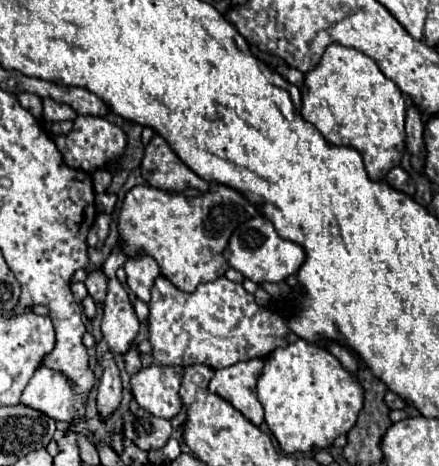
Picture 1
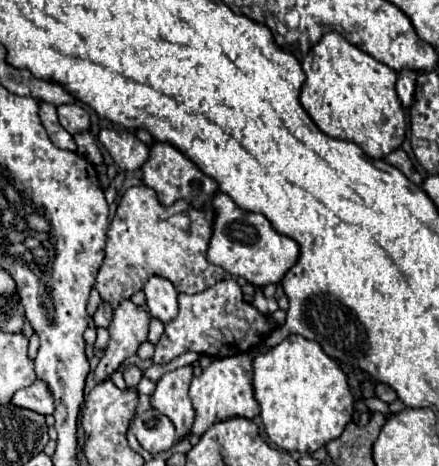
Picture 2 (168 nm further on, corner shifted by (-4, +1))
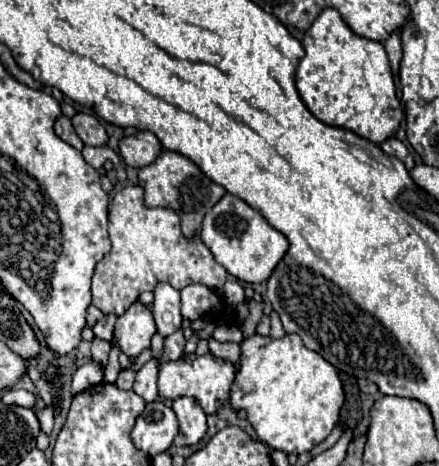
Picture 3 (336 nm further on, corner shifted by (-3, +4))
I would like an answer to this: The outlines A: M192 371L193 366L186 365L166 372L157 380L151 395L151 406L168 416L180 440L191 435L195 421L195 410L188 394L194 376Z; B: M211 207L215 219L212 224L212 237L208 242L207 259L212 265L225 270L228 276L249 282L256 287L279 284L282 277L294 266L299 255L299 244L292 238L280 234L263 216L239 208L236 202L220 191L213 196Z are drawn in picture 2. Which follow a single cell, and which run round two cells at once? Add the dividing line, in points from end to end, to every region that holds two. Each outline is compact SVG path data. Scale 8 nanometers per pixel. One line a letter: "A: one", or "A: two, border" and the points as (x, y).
A: one
B: one

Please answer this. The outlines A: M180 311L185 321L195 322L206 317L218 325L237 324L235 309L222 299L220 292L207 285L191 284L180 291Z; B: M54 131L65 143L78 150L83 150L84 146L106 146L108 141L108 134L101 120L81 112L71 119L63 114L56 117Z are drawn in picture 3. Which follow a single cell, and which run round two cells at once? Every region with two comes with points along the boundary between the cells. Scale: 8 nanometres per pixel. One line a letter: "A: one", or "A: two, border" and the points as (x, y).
A: one
B: two, border (71, 119), (70, 122), (73, 130), (84, 145)

